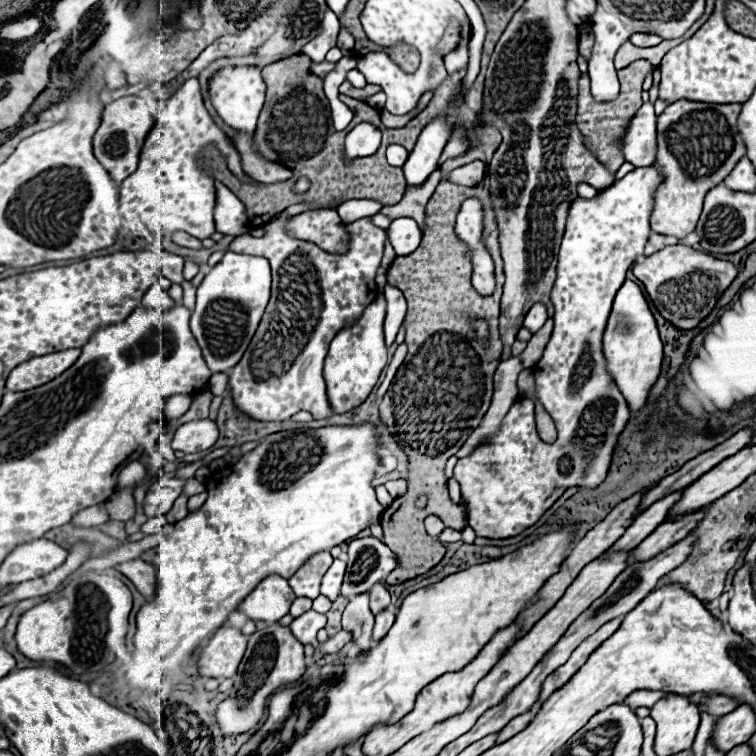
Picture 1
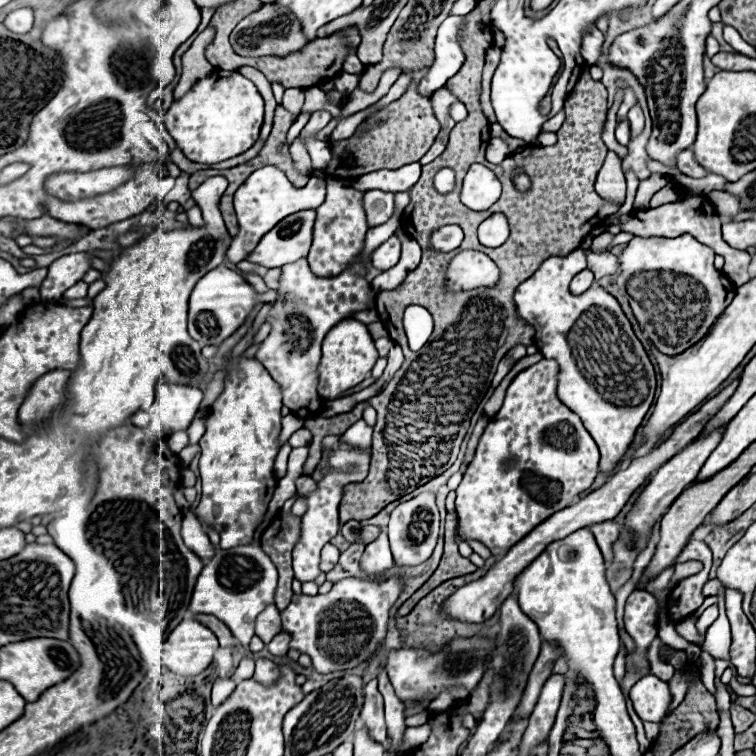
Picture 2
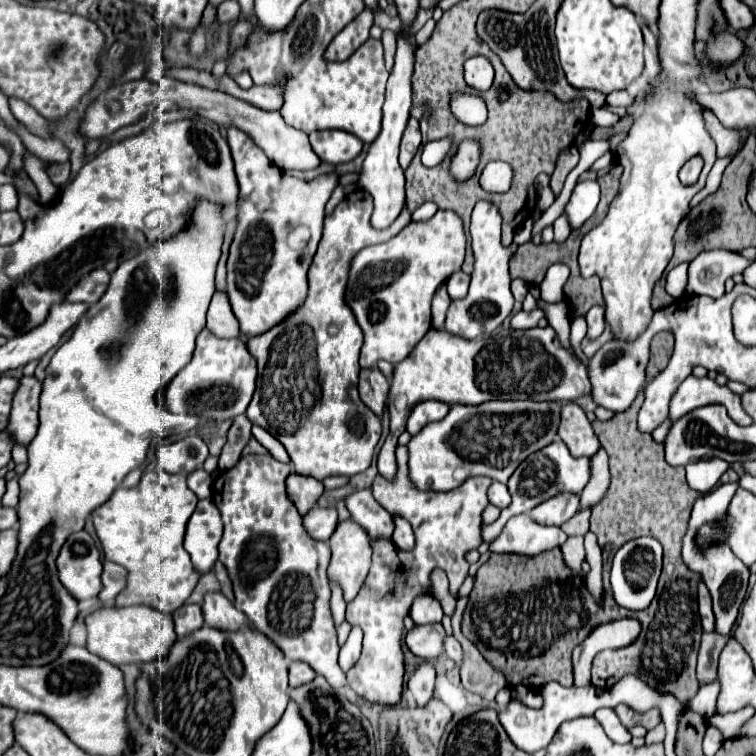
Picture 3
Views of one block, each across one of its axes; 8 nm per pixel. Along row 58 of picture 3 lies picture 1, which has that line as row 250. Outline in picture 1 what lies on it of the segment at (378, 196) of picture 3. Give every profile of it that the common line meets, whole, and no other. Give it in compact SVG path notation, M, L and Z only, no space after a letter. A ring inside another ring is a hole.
M396 218L388 226L388 240L394 246L398 256L412 254L418 248L420 238L422 238L422 232L420 232L416 220L412 220L412 218Z

